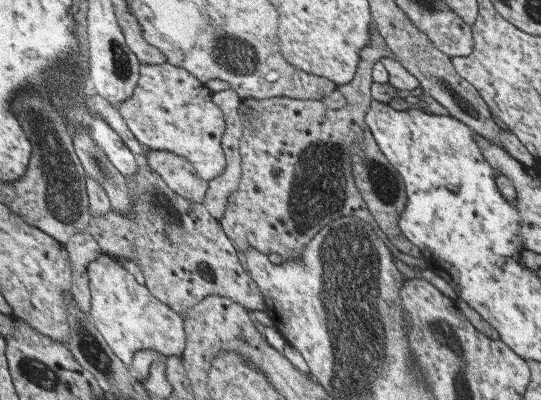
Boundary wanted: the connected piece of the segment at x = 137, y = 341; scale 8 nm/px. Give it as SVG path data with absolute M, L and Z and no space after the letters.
M104 254L88 265L92 292L92 315L100 333L116 355L128 366L138 352L153 349L167 357L182 357L187 348L185 319L166 302L160 301L151 289L142 285L123 266L120 258Z

